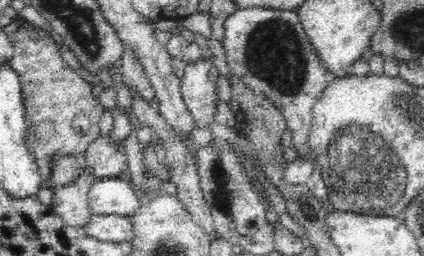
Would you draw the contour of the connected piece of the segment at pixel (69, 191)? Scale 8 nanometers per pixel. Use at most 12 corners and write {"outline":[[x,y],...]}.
{"outline":[[83,170],[53,193],[54,212],[80,233],[93,215],[95,180]]}

